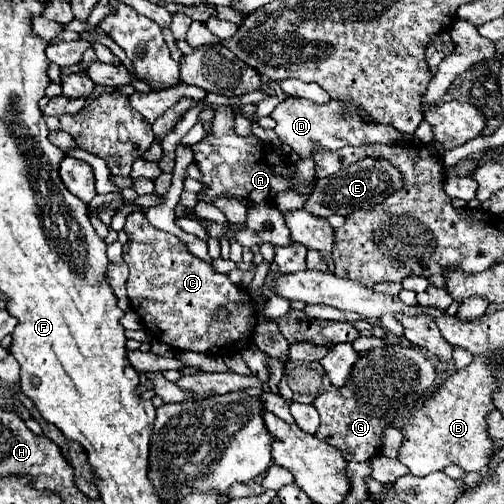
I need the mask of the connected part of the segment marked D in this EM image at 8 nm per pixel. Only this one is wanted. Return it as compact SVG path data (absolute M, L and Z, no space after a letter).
M288 96L286 100L282 100L270 114L274 120L276 120L276 128L274 132L278 134L278 138L288 144L294 152L298 152L302 158L310 158L312 152L316 148L326 148L326 150L338 150L342 146L362 146L362 144L378 144L378 142L402 142L402 134L398 130L394 130L392 126L386 126L386 124L366 124L360 116L358 116L358 110L354 110L352 106L348 104L342 104L342 102L326 102L322 106L310 102L310 100L304 100L304 98L292 98Z

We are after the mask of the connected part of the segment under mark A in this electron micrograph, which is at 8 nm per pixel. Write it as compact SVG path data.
M220 106L214 110L214 118L210 122L210 128L206 128L206 136L192 146L194 160L198 164L198 170L202 172L200 182L206 190L198 194L198 200L212 204L218 196L236 198L246 208L252 208L256 204L270 204L274 206L274 200L284 190L296 190L298 194L310 194L314 190L314 182L310 184L294 184L296 166L288 162L284 156L280 156L278 150L266 146L256 136L238 136L234 132L234 110L228 106Z

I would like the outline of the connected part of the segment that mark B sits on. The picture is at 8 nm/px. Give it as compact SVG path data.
M474 358L474 362L446 378L442 386L416 410L410 412L402 426L402 446L398 460L410 470L412 476L428 476L444 470L450 464L466 472L484 472L490 456L494 454L492 440L486 432L486 414L494 410L490 394L494 392L494 372L490 358Z

